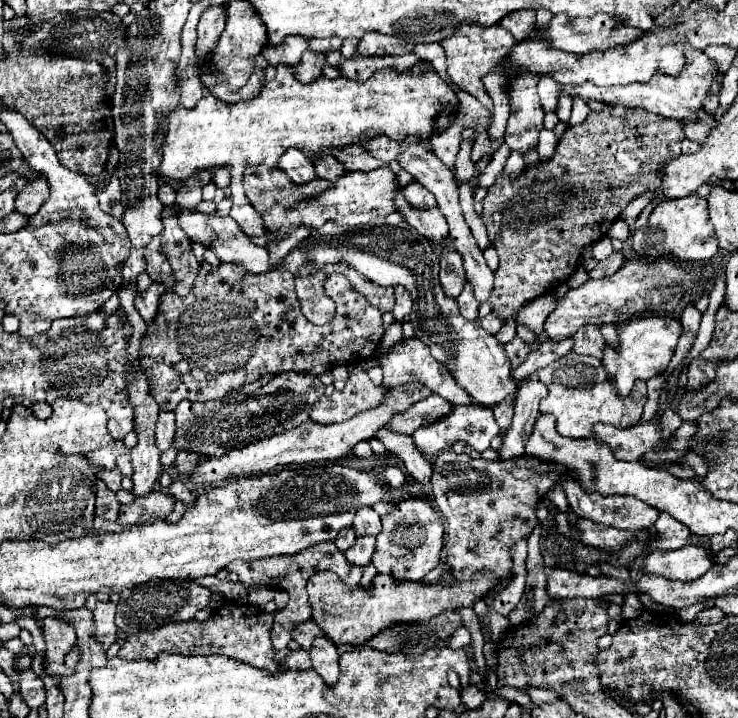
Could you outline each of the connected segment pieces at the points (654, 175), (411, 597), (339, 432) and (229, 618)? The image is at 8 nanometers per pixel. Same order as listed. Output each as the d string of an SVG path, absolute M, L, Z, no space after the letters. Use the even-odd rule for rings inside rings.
M612 106L616 110L612 110L610 114L606 114L606 108L602 112L590 112L588 118L578 124L578 126L572 126L564 132L564 136L558 140L558 146L556 146L556 152L554 156L548 160L548 162L542 162L534 168L526 168L522 174L518 176L500 176L490 188L488 188L488 196L482 200L482 206L484 206L484 212L482 212L482 220L488 228L488 238L490 238L490 244L496 248L498 256L500 256L500 266L496 270L496 284L492 288L492 294L490 294L490 304L492 304L492 314L496 316L502 316L502 318L508 318L512 316L514 312L518 312L524 304L528 304L530 300L538 298L540 294L544 292L550 292L552 288L558 288L560 284L564 284L572 274L574 270L578 268L580 264L580 248L600 240L606 232L608 232L608 226L616 220L616 216L624 210L624 206L636 198L638 194L646 192L646 190L658 190L660 184L662 184L662 168L680 156L680 142L684 140L684 126L680 120L666 120L664 116L654 116L650 112L644 112L640 108L622 108L622 106Z
M316 572L308 580L308 596L312 604L312 620L326 632L326 636L334 644L352 644L362 646L382 628L396 622L428 622L432 616L444 610L456 610L460 606L474 606L478 598L482 598L498 578L492 572L478 572L474 580L454 582L452 586L444 584L420 584L420 582L396 582L392 576L376 574L368 588L356 586L350 588L338 580L334 572Z
M414 382L402 384L398 388L390 388L388 398L378 408L374 408L370 412L362 412L362 414L358 414L358 416L354 416L346 422L338 422L338 424L318 424L314 420L310 420L306 424L298 424L294 428L288 428L282 434L270 436L268 440L258 440L258 442L246 444L242 448L234 448L234 450L230 450L230 452L226 452L218 458L202 460L196 466L196 470L190 474L190 478L198 486L216 486L216 484L226 482L230 478L274 472L274 470L278 470L282 466L288 466L288 464L310 464L310 462L340 460L360 440L368 440L370 436L374 436L378 432L378 428L382 428L382 424L386 424L390 420L392 414L404 412L408 406L416 404L418 400L424 400L426 396L430 396L430 388L424 388L424 386L414 384Z
M228 602L222 606L222 616L214 614L208 622L196 622L190 620L186 622L169 622L158 630L142 632L128 636L124 646L120 648L118 656L126 660L138 660L138 658L156 658L160 652L170 652L170 654L226 654L238 662L246 662L252 666L264 666L268 672L278 674L280 662L276 662L274 646L270 640L270 630L272 630L272 620L274 616L258 610L250 604L234 604ZM222 620L222 624L220 624ZM216 622L216 624L212 624Z

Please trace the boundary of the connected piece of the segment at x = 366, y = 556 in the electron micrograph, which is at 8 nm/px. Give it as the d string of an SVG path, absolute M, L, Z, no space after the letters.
M372 536L356 538L356 544L346 552L346 560L350 560L350 564L366 568L374 554L374 542L376 542L376 538L372 538Z

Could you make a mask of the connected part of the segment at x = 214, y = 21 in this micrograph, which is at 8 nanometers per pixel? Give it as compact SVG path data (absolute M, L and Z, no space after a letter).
M210 6L202 14L200 24L198 24L200 38L196 42L196 56L198 58L208 56L214 50L214 46L216 46L220 34L222 34L222 30L224 30L224 24L226 24L226 12L220 6Z

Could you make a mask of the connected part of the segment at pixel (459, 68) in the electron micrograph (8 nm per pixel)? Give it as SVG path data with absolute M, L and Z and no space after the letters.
M462 22L452 36L442 40L448 58L448 74L458 88L464 88L466 82L478 82L486 76L486 72L492 72L498 64L502 64L502 60L506 60L506 56L510 56L510 48L514 48L514 44L514 36L510 36L510 32L500 24L478 26L474 22Z

